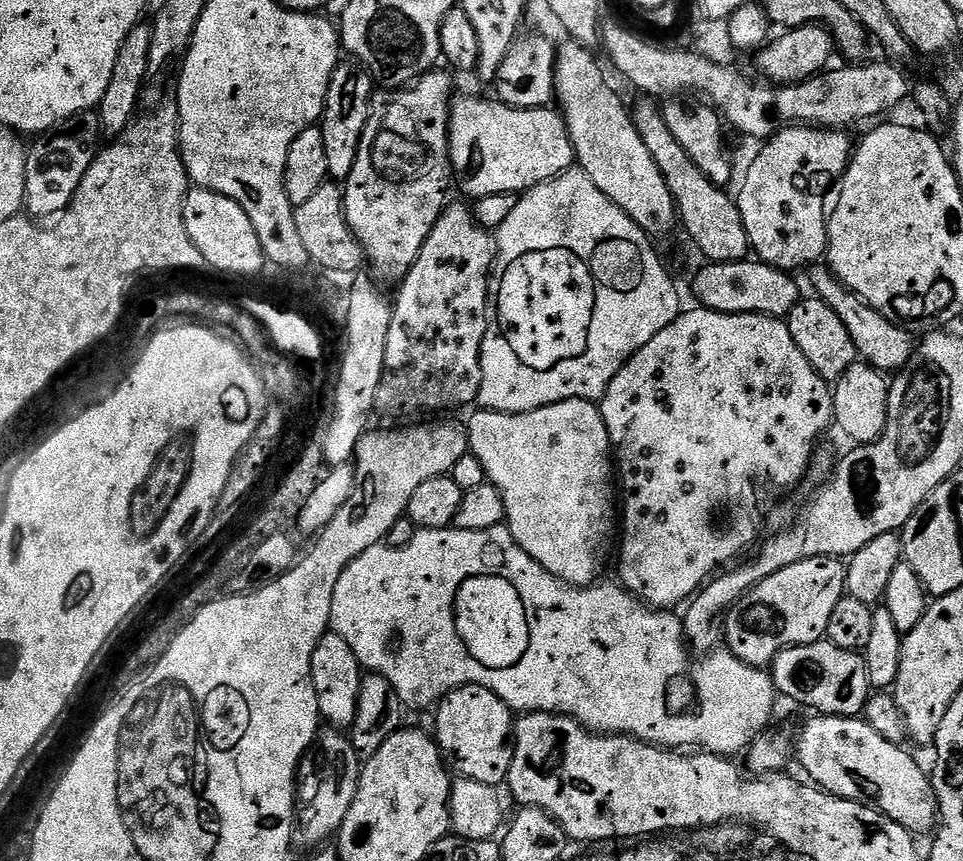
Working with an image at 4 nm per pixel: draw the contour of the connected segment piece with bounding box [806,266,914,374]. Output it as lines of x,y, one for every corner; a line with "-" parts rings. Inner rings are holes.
812,266
807,269
806,275
816,291
813,292
815,299
826,302
826,306
830,306
830,310
834,310
838,318
842,318
842,326
846,326
850,338
854,338
856,355
863,363
885,374
892,374
903,368
904,363
912,357
914,347
913,333
907,327
897,324
894,320
887,320
881,312
871,308
865,300
846,287
831,268

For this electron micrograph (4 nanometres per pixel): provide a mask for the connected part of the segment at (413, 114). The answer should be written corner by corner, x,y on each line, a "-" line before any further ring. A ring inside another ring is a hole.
440,71
426,72
406,88
380,90
373,95
366,130
362,130
358,146
358,158
354,158
354,170
350,170
348,179
342,184
346,222
363,246
367,263
372,263
371,271
381,281
399,282
404,279
422,250
422,242
430,238
434,222
438,222
446,207
444,191
448,188
448,180
450,184
451,171
448,161
448,123
454,91
452,80
447,76
449,73

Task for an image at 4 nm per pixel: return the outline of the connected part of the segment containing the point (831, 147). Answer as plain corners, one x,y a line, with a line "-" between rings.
793,126
790,128
781,128
774,136
768,137
764,148
752,160
752,165
748,168
748,173
744,176
744,185
740,188
740,196
738,195
738,203
740,206
740,213
742,214
742,222
746,226
746,234
748,235
748,243
751,251
755,253
759,259
763,260
765,264
781,268
784,272
795,273
796,268
801,270
807,269
809,266
815,265
817,262
825,259
828,250
828,217
829,213
826,211
826,204
824,208
824,195
828,192
828,187
835,185
837,181
844,175
844,171
848,169
848,162
852,159
854,151
854,140
848,137
849,133
844,130
825,130
815,126

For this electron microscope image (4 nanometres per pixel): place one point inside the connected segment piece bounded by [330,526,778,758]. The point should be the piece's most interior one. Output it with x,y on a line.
453,607

